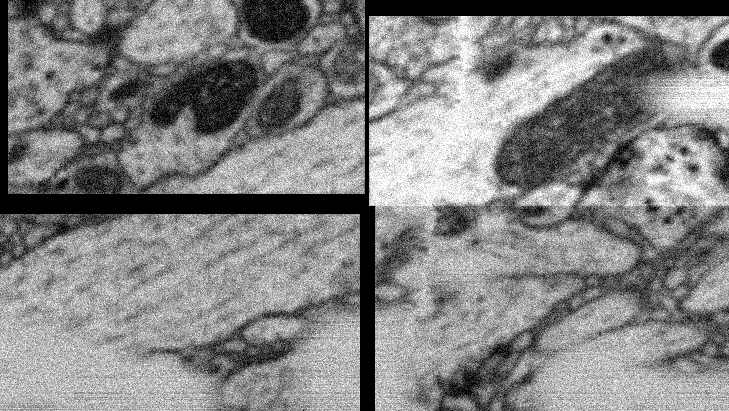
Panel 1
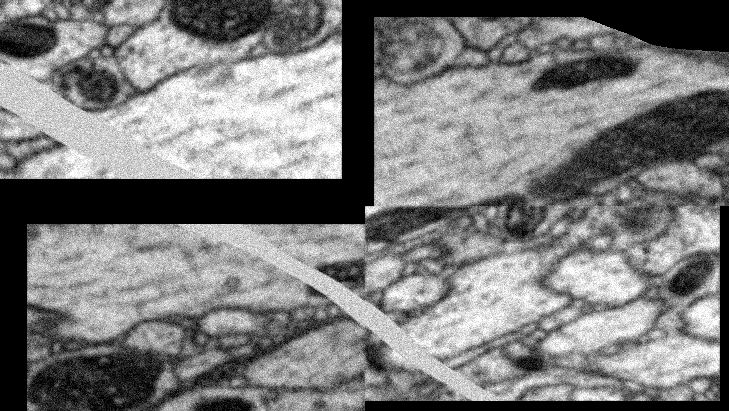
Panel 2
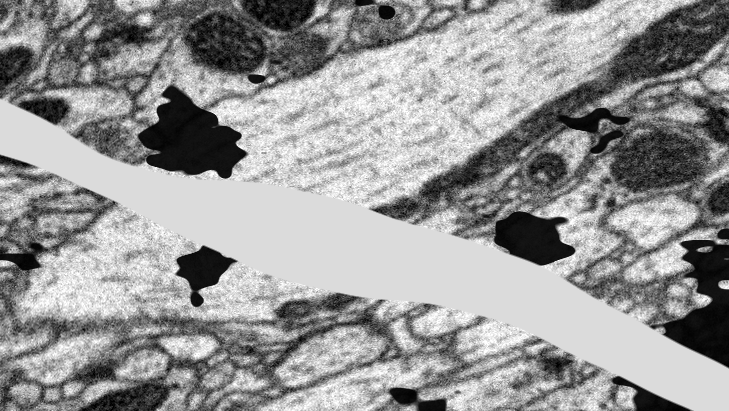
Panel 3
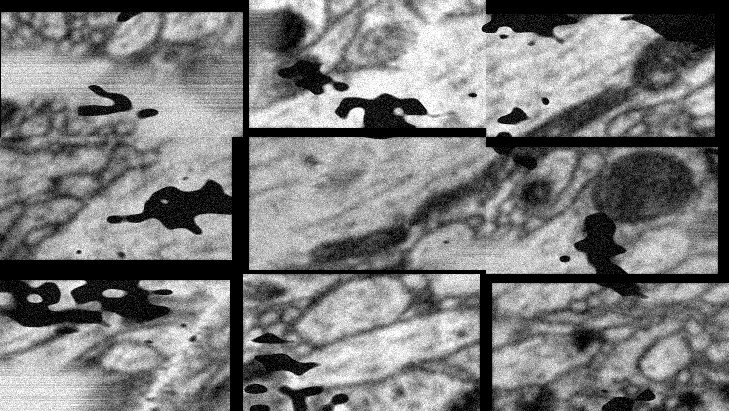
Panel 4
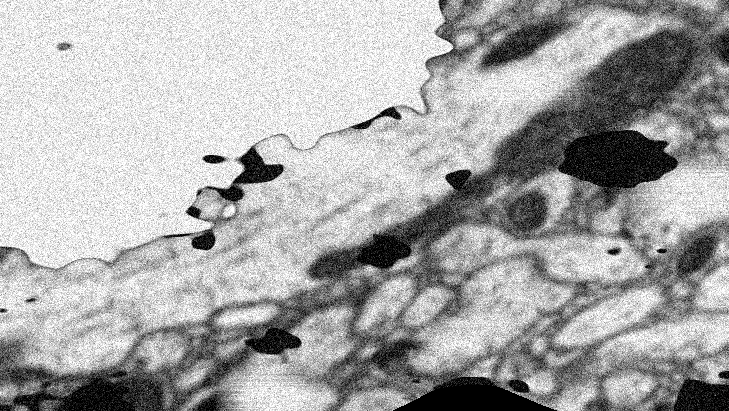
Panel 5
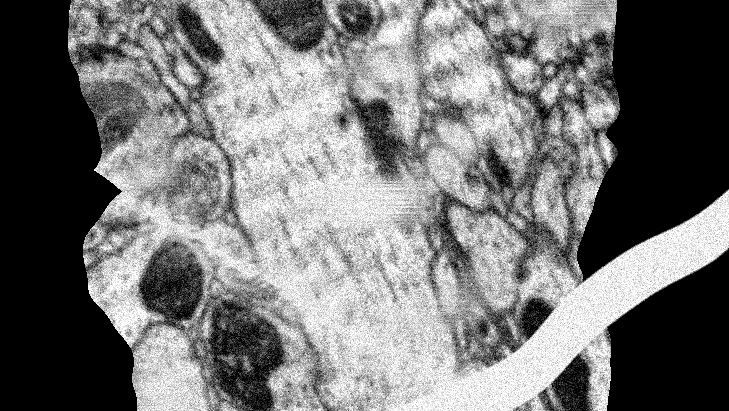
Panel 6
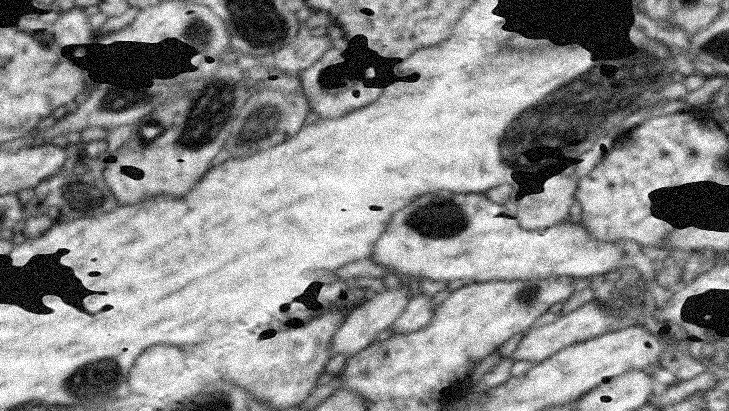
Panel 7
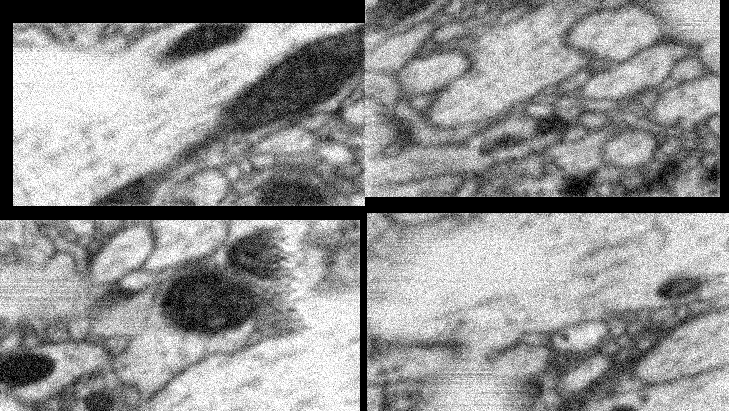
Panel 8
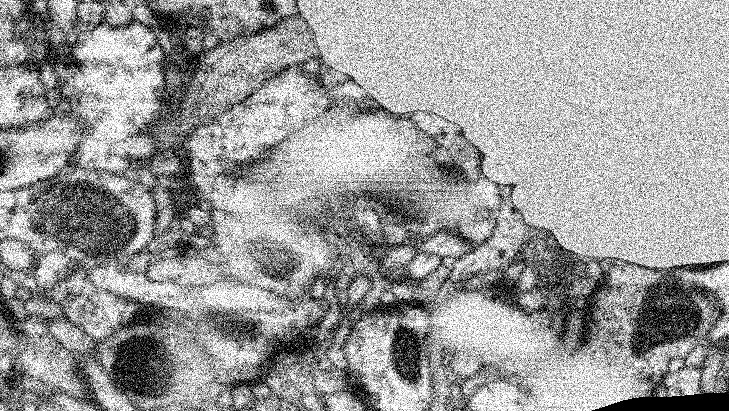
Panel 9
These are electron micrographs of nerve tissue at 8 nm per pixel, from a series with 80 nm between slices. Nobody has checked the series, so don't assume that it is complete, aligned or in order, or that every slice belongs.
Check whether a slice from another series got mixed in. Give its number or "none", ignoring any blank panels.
9

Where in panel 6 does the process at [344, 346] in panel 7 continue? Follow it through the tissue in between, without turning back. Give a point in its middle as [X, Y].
[461, 181]

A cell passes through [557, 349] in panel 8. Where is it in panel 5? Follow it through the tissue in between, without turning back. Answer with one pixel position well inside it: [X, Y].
[251, 316]

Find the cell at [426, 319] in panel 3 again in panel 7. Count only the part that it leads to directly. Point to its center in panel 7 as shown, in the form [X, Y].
[420, 310]

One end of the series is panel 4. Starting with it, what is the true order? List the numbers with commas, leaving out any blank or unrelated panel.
4, 3, 8, 2, 5, 6, 1, 7

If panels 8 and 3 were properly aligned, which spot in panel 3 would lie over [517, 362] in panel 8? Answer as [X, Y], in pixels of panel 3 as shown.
[140, 368]

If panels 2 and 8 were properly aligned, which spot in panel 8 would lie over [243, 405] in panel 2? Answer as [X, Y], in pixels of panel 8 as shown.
[625, 410]

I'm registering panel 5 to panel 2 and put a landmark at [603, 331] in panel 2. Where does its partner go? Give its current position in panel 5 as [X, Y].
[628, 310]

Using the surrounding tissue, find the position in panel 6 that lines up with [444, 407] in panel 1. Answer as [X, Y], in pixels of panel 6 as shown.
[563, 127]

